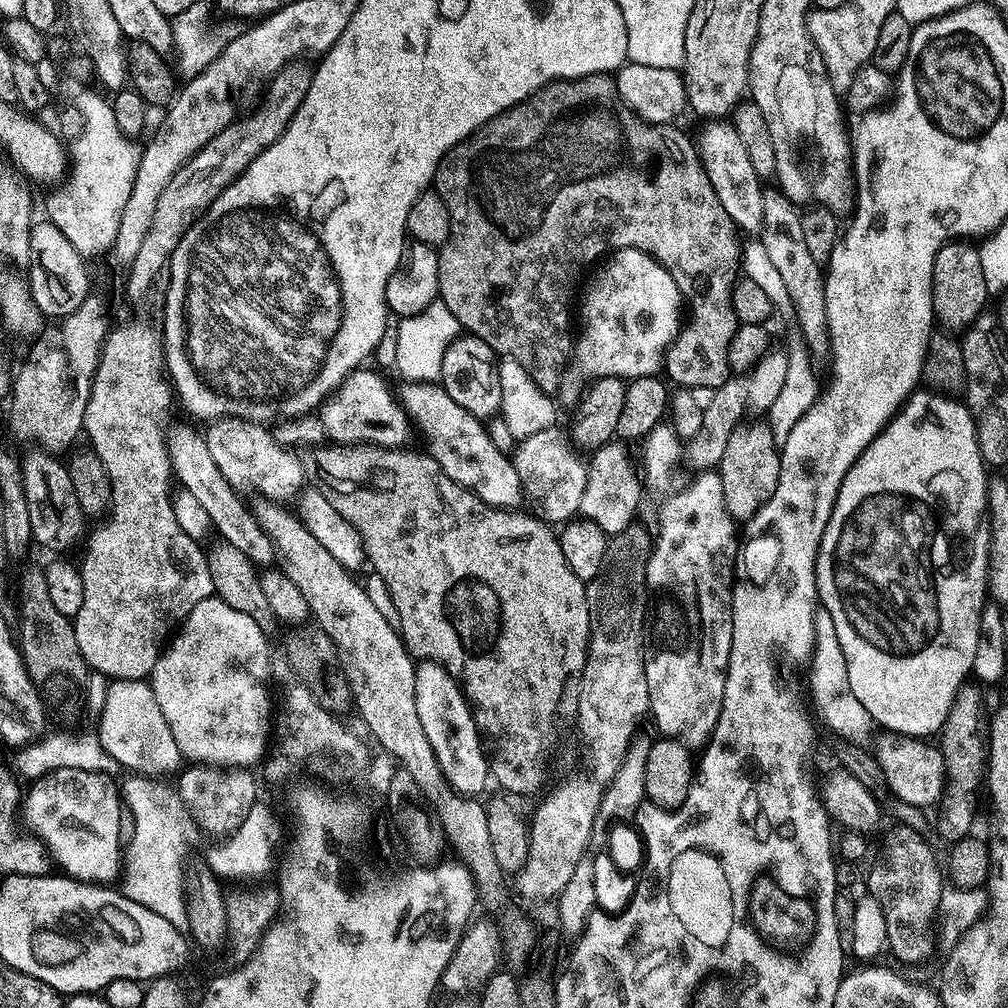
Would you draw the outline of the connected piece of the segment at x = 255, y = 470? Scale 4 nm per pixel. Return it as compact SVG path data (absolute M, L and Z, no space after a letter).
M220 418L208 427L204 436L206 446L214 457L214 463L222 472L222 478L240 494L257 492L268 502L284 502L301 495L300 487L306 480L306 464L295 451L282 448L275 435L267 427L251 420Z

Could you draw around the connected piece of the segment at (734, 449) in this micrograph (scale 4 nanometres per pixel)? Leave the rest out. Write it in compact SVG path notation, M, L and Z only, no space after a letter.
M763 419L741 422L730 434L726 442L726 450L718 465L720 481L722 482L722 498L726 498L726 510L737 522L747 521L774 494L774 486L778 486L778 470L780 469L780 448L774 442L771 426Z

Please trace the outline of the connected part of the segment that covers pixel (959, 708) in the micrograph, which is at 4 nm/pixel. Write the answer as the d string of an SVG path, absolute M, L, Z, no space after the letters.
M965 683L956 691L952 708L942 729L944 738L940 742L944 753L946 769L946 787L938 805L940 813L936 816L936 828L945 842L961 840L973 831L972 823L976 820L976 810L972 792L976 783L981 783L982 769L986 764L986 726L980 722L980 692L975 683Z

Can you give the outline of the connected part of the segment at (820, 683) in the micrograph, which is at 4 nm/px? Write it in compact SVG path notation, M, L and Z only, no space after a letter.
M822 606L817 607L814 614L814 650L807 672L808 688L812 691L811 703L814 705L815 715L817 717L820 715L824 719L825 726L834 735L849 740L849 745L866 745L864 743L867 742L872 728L874 729L874 721L862 706L862 702L858 702L854 690L850 690L848 659L842 654L842 645L838 642L838 630L834 630L834 618L830 618L830 614Z

